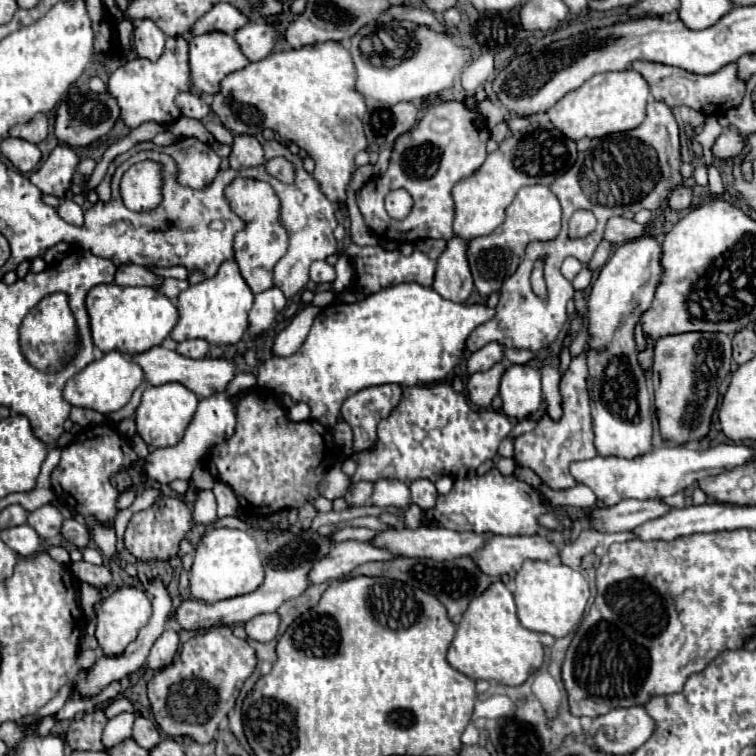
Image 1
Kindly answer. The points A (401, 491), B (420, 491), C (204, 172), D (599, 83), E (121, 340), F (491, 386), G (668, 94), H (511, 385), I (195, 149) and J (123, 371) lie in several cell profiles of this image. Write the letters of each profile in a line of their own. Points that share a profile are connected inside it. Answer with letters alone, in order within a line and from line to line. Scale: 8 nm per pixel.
A
B
C I
D
E
F
G
H
J

